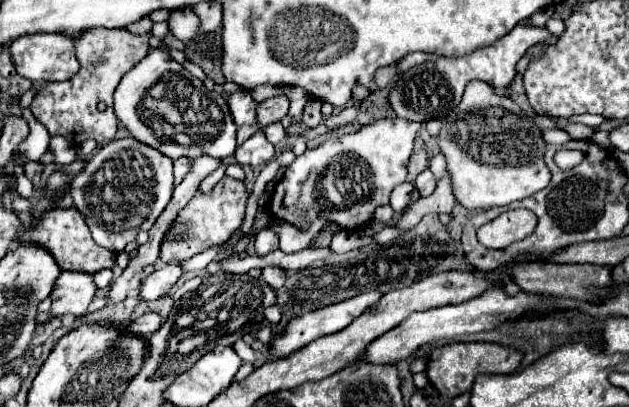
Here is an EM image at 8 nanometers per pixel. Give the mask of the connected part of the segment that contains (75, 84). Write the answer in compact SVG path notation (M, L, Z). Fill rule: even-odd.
M89 28L75 36L75 54L81 64L79 72L67 82L47 82L31 102L33 116L49 130L51 136L63 136L71 144L89 138L95 142L111 142L119 120L113 112L113 92L125 72L133 68L149 52L151 34L133 34L127 28ZM99 102L105 106L99 108Z

